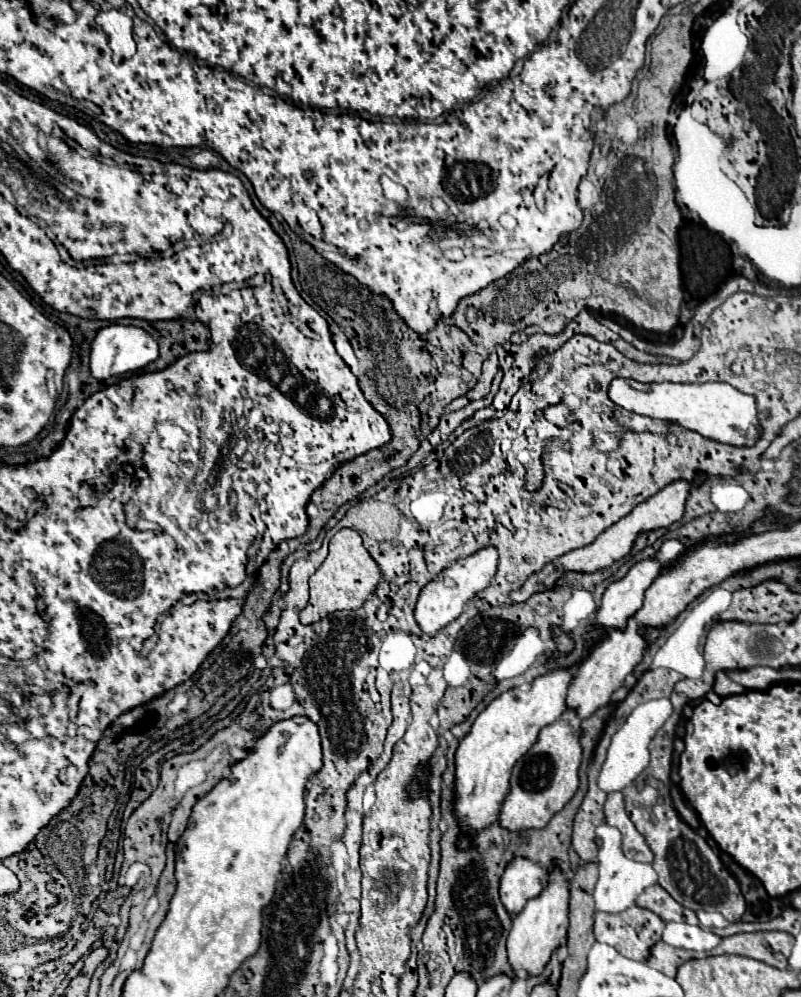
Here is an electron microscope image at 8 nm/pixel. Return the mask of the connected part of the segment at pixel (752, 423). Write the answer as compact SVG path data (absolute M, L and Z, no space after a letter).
M614 379L610 383L608 395L616 405L624 407L626 411L676 423L684 429L700 433L702 437L726 445L752 447L760 439L756 397L738 391L728 383L684 385L684 383L638 383L632 379Z

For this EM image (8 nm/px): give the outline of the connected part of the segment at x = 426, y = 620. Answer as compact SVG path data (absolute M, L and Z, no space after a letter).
M486 547L466 559L458 559L452 563L448 569L444 569L434 581L430 581L416 603L416 623L422 629L422 635L434 637L438 631L442 631L450 621L458 619L464 605L476 597L482 589L486 589L496 573L496 563L498 563L498 553L494 547Z

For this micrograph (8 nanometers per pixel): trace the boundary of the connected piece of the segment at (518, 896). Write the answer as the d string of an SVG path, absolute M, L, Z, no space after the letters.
M514 857L500 879L500 899L504 907L514 915L520 913L528 899L538 897L548 885L548 871L536 861L526 857Z

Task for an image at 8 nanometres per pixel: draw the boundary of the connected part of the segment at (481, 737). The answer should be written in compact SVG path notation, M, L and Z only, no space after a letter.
M558 667L554 671L548 671L546 675L536 677L530 683L528 691L520 691L518 687L514 687L514 689L502 693L476 717L470 733L460 741L460 747L456 751L456 793L458 793L458 799L454 803L454 813L460 819L460 827L466 835L476 833L496 821L500 807L502 807L502 801L510 789L510 771L512 771L514 763L534 745L534 741L538 741L540 729L552 725L568 709L566 707L566 693L568 693L572 679L574 679L572 667L566 667L566 669Z

